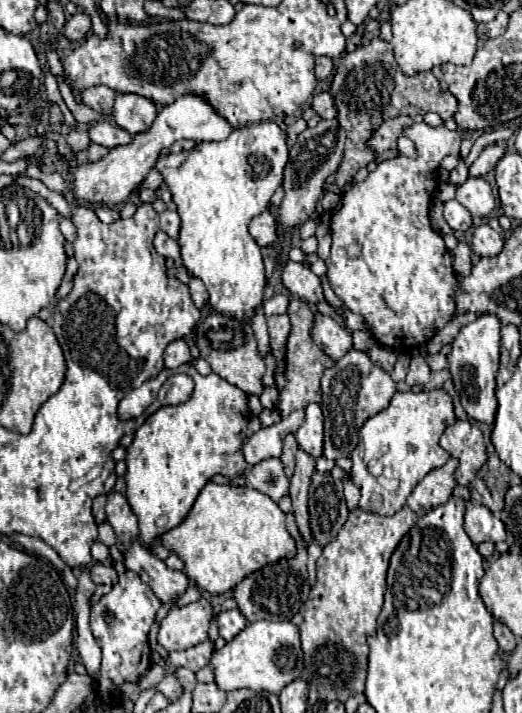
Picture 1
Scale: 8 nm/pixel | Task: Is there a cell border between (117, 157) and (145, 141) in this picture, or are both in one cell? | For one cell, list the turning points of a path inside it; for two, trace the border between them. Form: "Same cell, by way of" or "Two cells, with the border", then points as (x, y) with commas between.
Same cell, by way of (131, 152)

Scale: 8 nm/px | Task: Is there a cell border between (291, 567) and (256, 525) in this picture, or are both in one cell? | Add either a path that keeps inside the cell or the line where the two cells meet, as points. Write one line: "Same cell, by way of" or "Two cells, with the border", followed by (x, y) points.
Two cells, with the border (236, 586), (248, 574), (252, 574), (252, 572), (256, 572), (256, 570), (260, 570), (260, 568), (273, 564), (282, 558), (295, 556), (295, 541)

